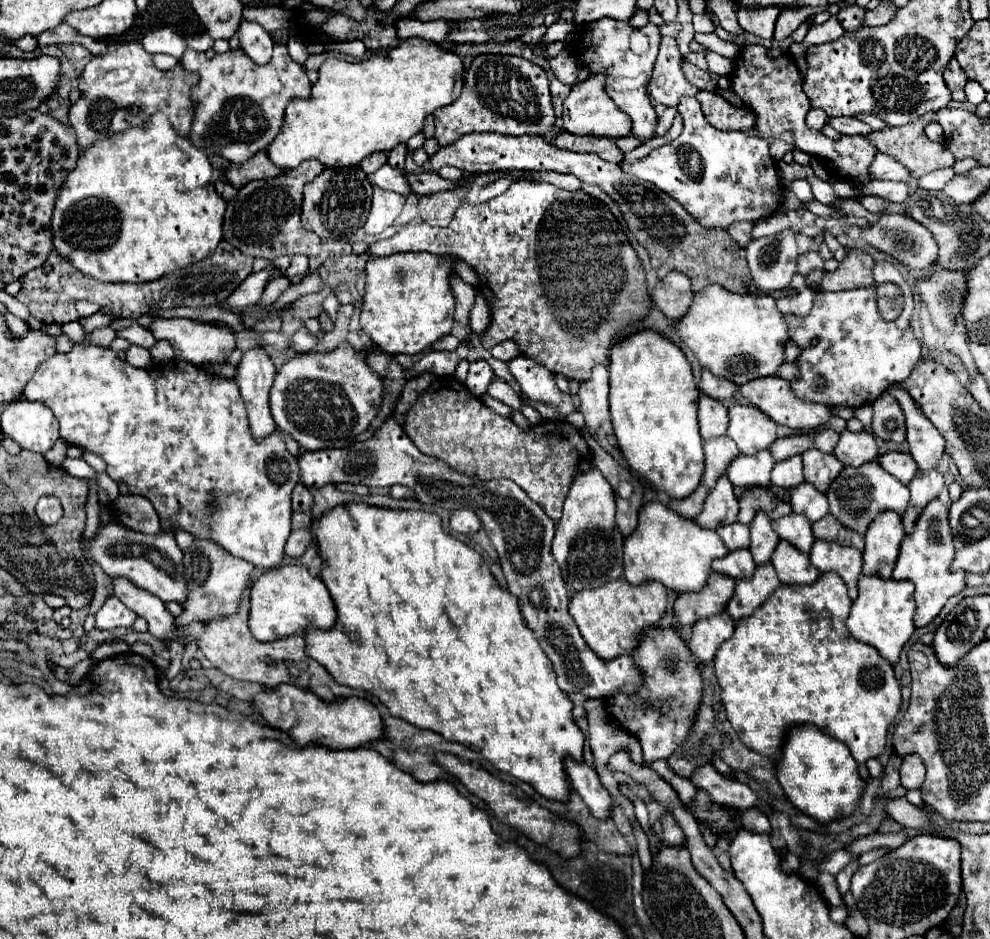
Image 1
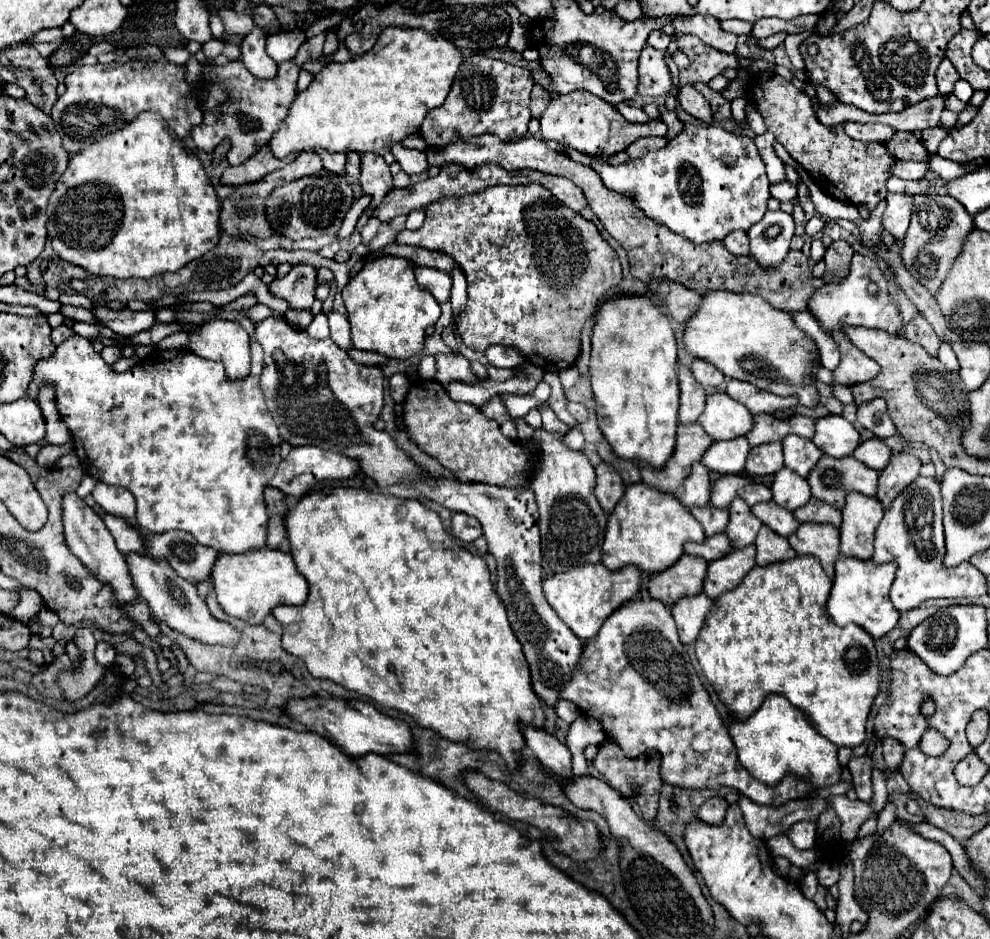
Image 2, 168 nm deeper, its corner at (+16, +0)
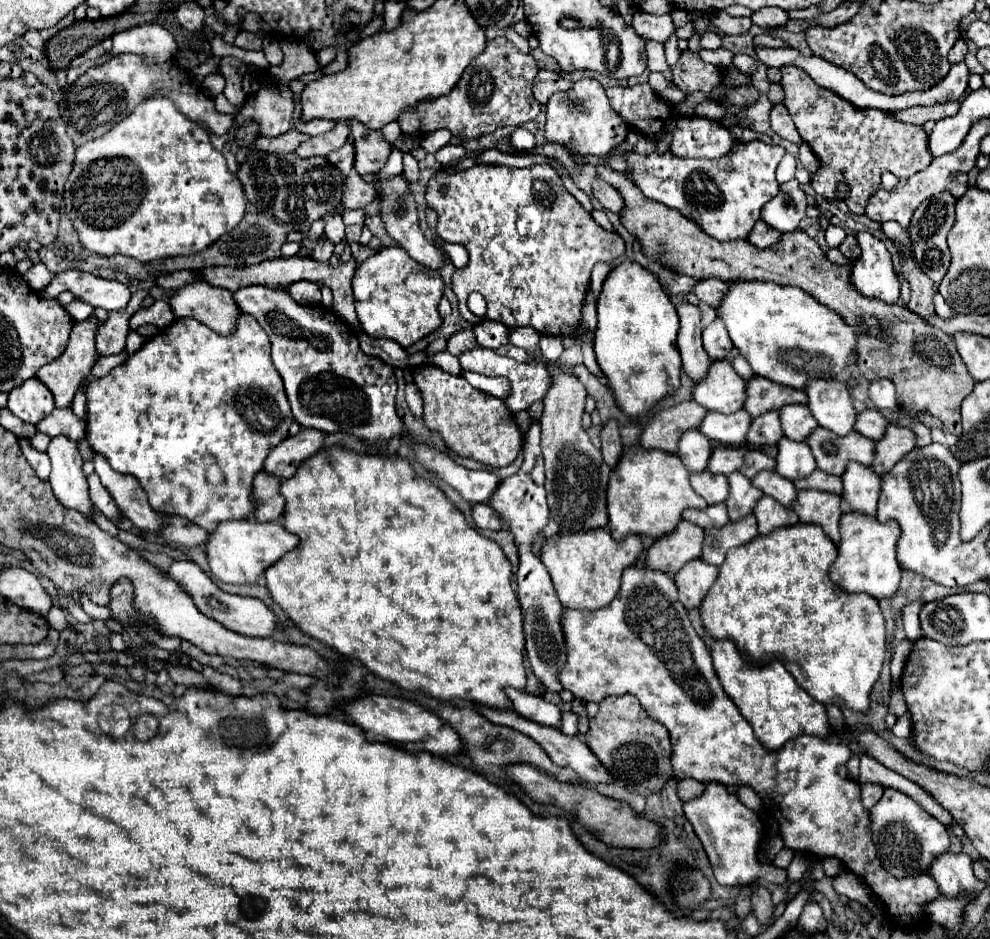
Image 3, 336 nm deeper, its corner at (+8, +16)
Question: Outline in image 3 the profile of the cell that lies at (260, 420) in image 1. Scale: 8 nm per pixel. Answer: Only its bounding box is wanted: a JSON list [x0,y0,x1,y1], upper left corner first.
[170,282,242,336]

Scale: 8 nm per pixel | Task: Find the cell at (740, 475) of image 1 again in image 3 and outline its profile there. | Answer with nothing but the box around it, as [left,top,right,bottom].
[700,410,752,448]

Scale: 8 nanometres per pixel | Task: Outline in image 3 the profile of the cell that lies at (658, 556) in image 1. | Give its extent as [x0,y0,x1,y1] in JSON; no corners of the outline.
[608,448,708,542]

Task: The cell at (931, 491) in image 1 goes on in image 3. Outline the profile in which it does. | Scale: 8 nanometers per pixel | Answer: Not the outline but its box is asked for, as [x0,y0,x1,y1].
[872,424,916,476]

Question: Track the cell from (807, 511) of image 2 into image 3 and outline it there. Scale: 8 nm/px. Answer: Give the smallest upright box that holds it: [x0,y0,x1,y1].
[794,470,842,494]

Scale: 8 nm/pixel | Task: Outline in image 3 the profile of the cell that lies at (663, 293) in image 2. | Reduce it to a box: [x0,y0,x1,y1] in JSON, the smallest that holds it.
[694,278,726,306]

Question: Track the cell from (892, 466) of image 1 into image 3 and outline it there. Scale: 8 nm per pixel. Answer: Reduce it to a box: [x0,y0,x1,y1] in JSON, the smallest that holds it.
[854,410,890,440]

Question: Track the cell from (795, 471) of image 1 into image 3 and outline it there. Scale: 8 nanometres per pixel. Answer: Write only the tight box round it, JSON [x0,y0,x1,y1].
[748,412,784,446]

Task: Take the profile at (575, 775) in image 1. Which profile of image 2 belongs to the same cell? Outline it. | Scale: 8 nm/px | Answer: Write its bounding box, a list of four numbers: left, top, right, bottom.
[520,726,572,778]

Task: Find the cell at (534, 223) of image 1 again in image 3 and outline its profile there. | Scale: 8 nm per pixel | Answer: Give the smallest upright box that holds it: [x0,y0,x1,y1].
[426,164,626,336]

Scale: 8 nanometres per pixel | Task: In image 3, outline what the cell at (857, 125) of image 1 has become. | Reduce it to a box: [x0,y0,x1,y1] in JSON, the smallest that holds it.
[892,100,960,126]

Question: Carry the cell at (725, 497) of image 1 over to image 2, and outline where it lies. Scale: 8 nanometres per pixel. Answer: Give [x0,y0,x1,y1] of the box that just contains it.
[676,462,710,508]

